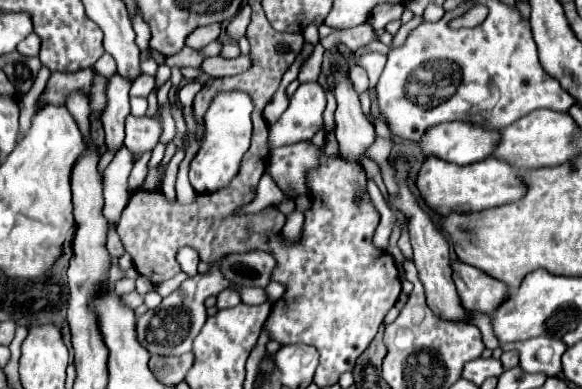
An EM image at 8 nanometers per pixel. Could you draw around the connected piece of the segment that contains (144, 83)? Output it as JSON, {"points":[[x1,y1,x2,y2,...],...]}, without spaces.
{"points":[[142,75,138,77,138,83,132,85,132,91,130,95,142,95,142,97,148,97,148,93,152,91,152,83,154,83,154,77,148,77,148,75]]}

